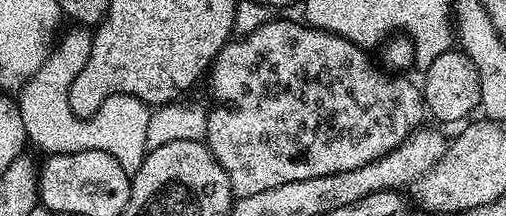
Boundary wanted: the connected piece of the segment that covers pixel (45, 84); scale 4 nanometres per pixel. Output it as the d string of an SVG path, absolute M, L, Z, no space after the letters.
M72 28L55 41L53 50L36 70L36 76L22 86L16 98L18 114L24 120L24 132L29 145L43 150L43 155L75 154L76 152L108 152L120 168L128 175L134 175L144 164L148 153L148 120L151 107L136 96L113 94L100 104L91 118L77 118L68 104L68 92L72 80L80 76L80 68L88 64L92 48L92 37L85 29Z

